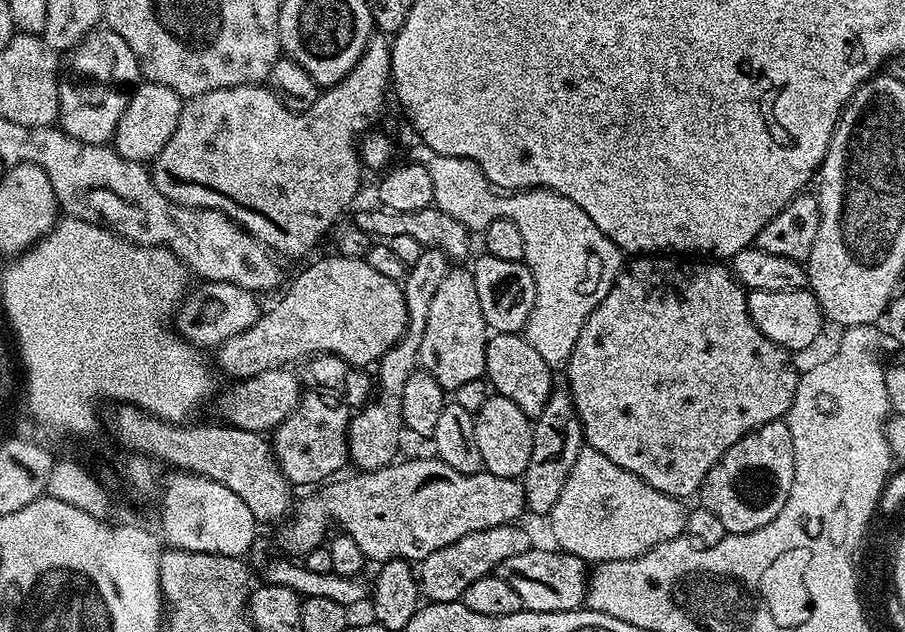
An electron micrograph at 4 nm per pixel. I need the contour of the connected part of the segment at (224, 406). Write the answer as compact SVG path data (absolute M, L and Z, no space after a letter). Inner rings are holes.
M291 367L262 370L262 374L254 374L245 380L236 380L224 393L217 395L214 405L220 411L219 419L235 428L271 433L298 406L302 395L302 385Z

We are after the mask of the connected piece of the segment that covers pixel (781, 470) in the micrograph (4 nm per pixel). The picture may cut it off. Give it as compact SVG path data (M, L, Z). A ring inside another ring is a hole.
M783 419L770 422L766 426L747 432L706 474L698 493L699 503L706 510L711 510L722 521L725 533L737 536L754 530L762 530L774 518L778 518L778 510L786 506L786 498L790 498L790 486L794 486L794 446L792 435Z

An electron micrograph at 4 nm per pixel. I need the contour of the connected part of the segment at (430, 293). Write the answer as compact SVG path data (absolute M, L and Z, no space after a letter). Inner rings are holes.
M425 248L424 253L418 258L418 262L414 262L404 273L402 287L406 298L408 325L400 341L394 346L390 346L390 350L386 350L386 354L382 354L382 358L376 361L374 365L374 395L357 411L361 412L356 417L353 415L348 422L348 455L351 463L353 465L356 463L355 467L361 472L373 472L379 468L384 468L397 459L396 447L400 444L400 432L402 433L404 423L402 418L402 389L406 387L406 378L410 378L410 374L417 371L422 334L426 334L426 317L430 314L434 293L438 290L439 284L442 283L442 278L446 278L449 267L450 261L445 252L437 248Z

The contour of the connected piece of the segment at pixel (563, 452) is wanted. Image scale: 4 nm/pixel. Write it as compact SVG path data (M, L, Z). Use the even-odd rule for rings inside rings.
M564 390L553 391L546 402L546 410L535 417L532 425L532 449L530 462L526 466L522 483L524 485L524 507L529 513L547 517L554 510L554 502L562 495L562 486L577 460L578 454L586 447L582 422L576 413L571 395Z

